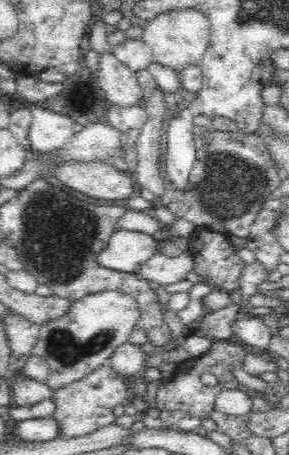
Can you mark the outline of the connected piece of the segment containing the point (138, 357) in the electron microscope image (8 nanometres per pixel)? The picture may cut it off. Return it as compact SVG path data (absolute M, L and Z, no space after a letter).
M125 343L115 349L108 364L117 374L122 375L127 380L134 381L148 366L147 356L141 351L139 345Z

